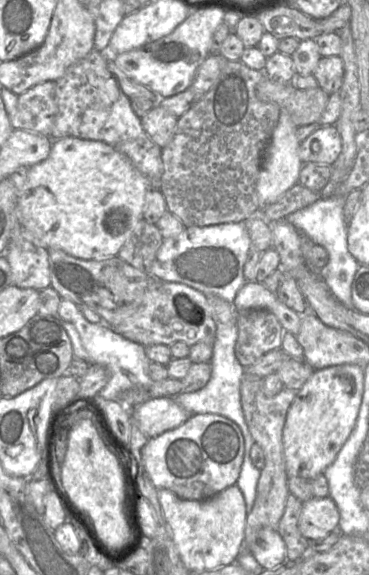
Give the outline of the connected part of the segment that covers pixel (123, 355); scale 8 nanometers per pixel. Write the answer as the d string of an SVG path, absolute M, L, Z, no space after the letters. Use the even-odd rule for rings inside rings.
M80 311L74 325L79 333L83 347L89 356L90 364L99 364L109 371L109 381L100 390L99 396L105 400L119 400L120 395L134 386L149 386L154 381L148 374L151 361L145 353L145 346L135 343L116 333L107 324L89 322Z

